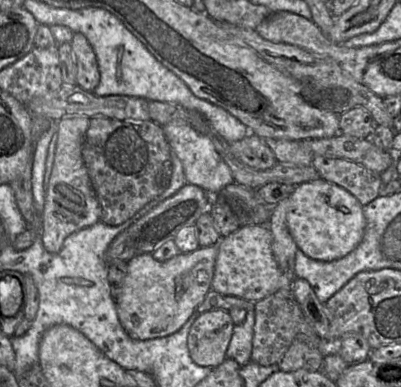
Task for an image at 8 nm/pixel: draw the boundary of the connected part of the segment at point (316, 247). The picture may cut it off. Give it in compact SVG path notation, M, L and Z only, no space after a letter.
M322 180L301 183L289 195L287 225L299 250L318 261L345 257L362 241L366 219L360 202L344 188Z

